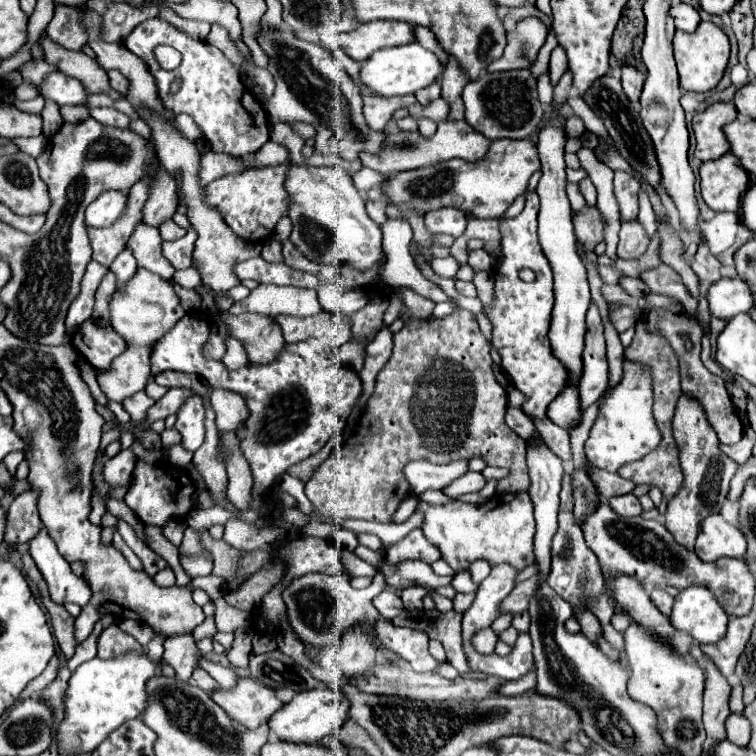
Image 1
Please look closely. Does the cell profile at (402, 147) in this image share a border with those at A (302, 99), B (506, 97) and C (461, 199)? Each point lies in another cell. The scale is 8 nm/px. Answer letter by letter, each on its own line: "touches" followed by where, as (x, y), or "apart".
A: touches (376, 152)
B: touches (477, 130)
C: touches (455, 157)

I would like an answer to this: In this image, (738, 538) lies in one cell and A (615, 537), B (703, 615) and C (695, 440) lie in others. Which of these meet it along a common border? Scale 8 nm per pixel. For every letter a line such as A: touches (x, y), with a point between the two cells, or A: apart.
A: touches (716, 559)
B: apart
C: touches (698, 527)

